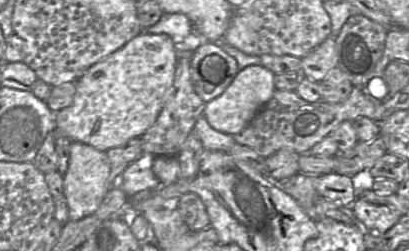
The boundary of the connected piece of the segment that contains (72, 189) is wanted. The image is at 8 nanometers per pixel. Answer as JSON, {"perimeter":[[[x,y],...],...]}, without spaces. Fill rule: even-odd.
{"perimeter":[[[71,142],[69,167],[64,175],[64,195],[68,202],[71,221],[83,219],[99,209],[109,191],[110,173],[111,164],[106,152],[81,142]]]}

